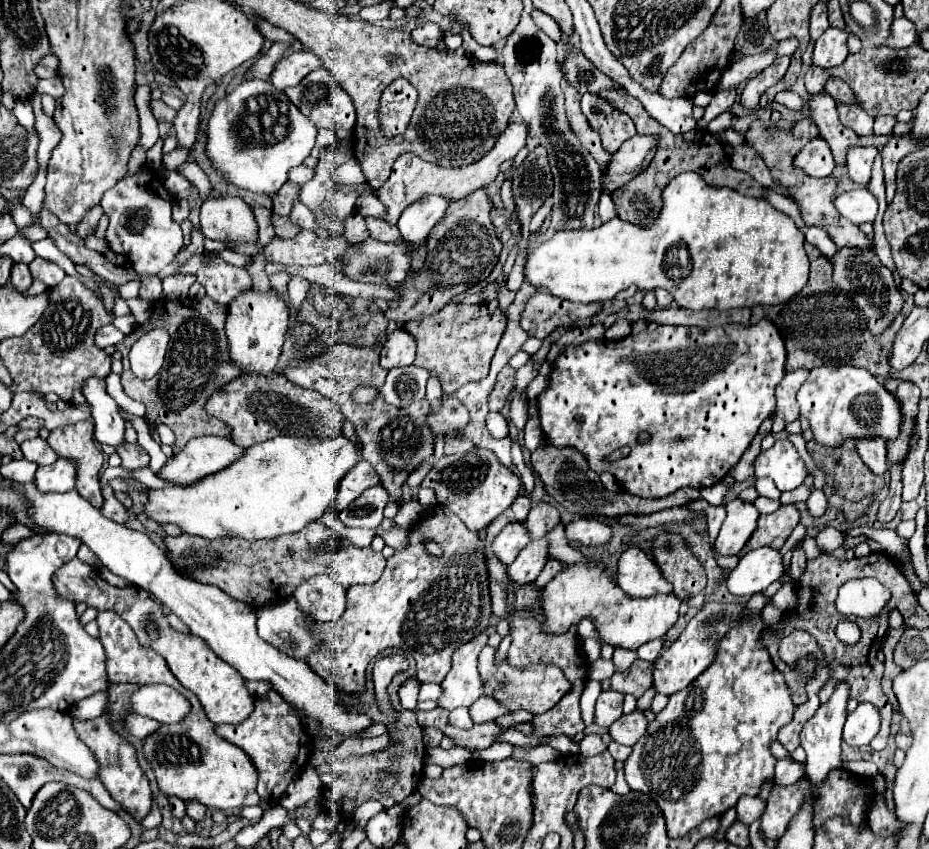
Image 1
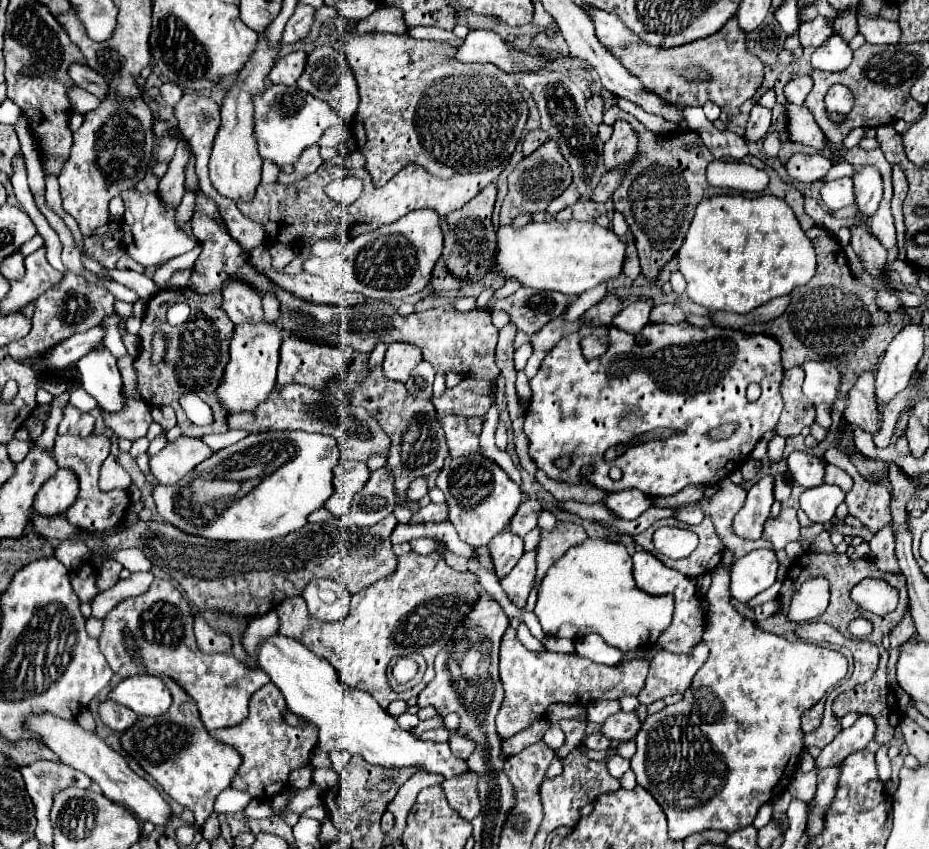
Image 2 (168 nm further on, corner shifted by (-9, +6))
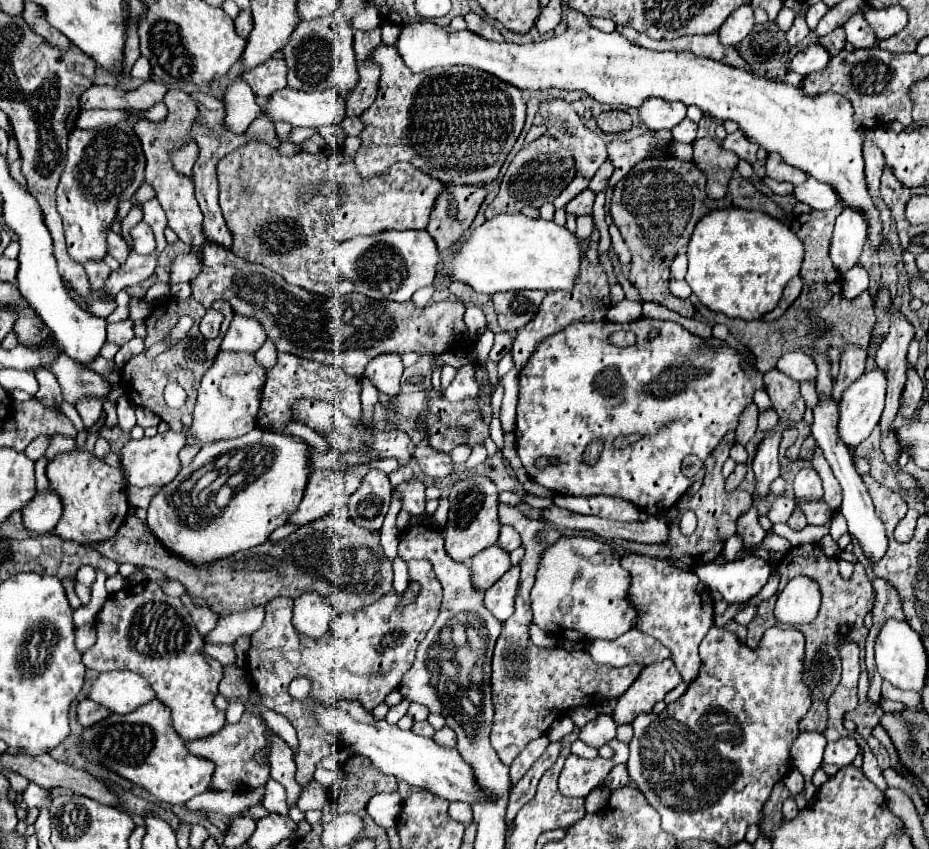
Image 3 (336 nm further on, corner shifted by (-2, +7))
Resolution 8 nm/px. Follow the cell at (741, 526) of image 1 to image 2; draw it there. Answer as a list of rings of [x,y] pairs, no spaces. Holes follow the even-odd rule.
[[[764,475],[748,491],[744,507],[734,517],[734,531],[742,539],[760,539],[764,523],[774,503],[774,477]]]

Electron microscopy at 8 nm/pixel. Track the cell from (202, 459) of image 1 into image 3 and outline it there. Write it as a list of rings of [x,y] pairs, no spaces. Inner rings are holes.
[[[165,432],[165,434],[155,434],[153,438],[143,438],[143,440],[131,440],[127,446],[121,450],[121,460],[127,470],[127,482],[129,486],[145,488],[145,486],[165,486],[169,484],[177,472],[181,470],[181,460],[179,452],[185,446],[185,434],[181,432]]]

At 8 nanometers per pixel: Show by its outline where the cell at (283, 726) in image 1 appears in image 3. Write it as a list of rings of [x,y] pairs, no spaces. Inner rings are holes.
[[[243,712],[241,722],[237,724],[225,724],[223,730],[219,730],[217,734],[211,734],[209,738],[201,738],[201,740],[193,740],[187,742],[187,748],[191,754],[195,756],[203,756],[215,762],[215,774],[213,774],[213,784],[211,790],[235,790],[235,792],[249,792],[257,786],[263,786],[269,778],[271,778],[271,766],[269,762],[259,764],[255,760],[255,754],[265,752],[265,756],[269,756],[271,752],[271,744],[269,744],[269,728],[267,724],[253,712]]]

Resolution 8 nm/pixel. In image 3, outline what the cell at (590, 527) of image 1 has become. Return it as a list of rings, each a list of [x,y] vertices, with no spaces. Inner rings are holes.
[[[505,504],[499,506],[501,524],[511,524],[523,540],[525,558],[521,560],[520,579],[515,596],[515,614],[503,624],[503,632],[497,638],[495,654],[493,654],[493,730],[491,730],[491,744],[497,750],[501,762],[509,766],[513,758],[537,736],[543,736],[549,726],[569,708],[575,706],[599,706],[605,700],[619,698],[625,690],[635,682],[641,672],[641,664],[631,664],[623,668],[599,666],[591,660],[591,656],[583,650],[569,652],[565,648],[545,650],[537,648],[529,642],[527,624],[531,622],[531,608],[529,608],[529,592],[535,580],[535,572],[541,560],[541,554],[549,548],[549,544],[557,542],[563,534],[545,520],[531,520],[523,516],[519,510],[513,510]],[[569,700],[569,704],[567,704]],[[565,702],[565,704],[559,704]]]

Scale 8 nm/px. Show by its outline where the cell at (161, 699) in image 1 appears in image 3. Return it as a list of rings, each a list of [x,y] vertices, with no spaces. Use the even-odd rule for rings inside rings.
[[[115,670],[99,674],[89,692],[89,698],[105,708],[111,708],[117,714],[129,714],[137,710],[137,706],[151,702],[155,694],[149,682],[141,678],[141,674],[129,670]]]

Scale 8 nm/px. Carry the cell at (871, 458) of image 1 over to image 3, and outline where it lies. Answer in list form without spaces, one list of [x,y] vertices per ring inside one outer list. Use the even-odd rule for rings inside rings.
[[[847,346],[845,352],[841,354],[839,376],[833,384],[833,398],[837,404],[841,402],[843,390],[847,390],[865,372],[865,360],[867,360],[867,352],[857,346]]]

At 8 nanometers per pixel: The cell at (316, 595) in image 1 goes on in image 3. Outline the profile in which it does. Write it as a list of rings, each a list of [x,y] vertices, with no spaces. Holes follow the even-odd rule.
[[[305,592],[295,600],[293,626],[301,634],[319,638],[329,630],[329,622],[335,616],[339,616],[339,612],[331,606],[331,602],[325,596],[317,592]]]

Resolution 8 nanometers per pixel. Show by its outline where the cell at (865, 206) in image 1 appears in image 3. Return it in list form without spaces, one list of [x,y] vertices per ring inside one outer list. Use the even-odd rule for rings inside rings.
[[[809,178],[801,186],[797,186],[793,194],[799,202],[805,202],[815,210],[831,210],[839,202],[835,190],[829,184],[817,182],[815,178]]]

